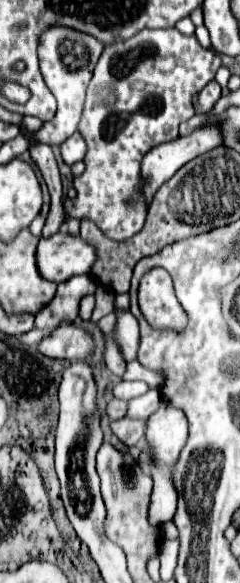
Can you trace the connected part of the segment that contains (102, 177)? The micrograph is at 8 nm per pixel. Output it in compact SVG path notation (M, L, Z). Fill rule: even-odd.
M148 29L140 31L132 39L106 45L90 79L82 119L78 123L78 133L84 137L88 147L84 157L86 171L74 179L74 187L78 191L76 199L64 201L66 219L90 219L102 229L104 235L116 241L130 239L134 233L138 233L146 219L144 203L136 193L140 185L140 161L152 147L174 141L178 137L180 123L194 115L192 97L214 79L218 67L220 57L214 51L204 49L194 35L186 37L176 29ZM130 197L136 197L138 201L132 207L126 203Z

